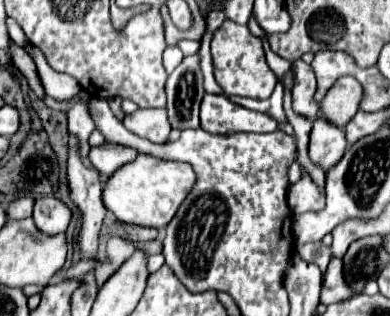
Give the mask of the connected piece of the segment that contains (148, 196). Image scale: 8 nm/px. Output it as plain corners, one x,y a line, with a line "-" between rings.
140,154
128,166
118,168
104,186
106,208
126,224
164,228
176,214
178,206
184,202
186,194
196,184
194,168
186,162
160,160
150,154

